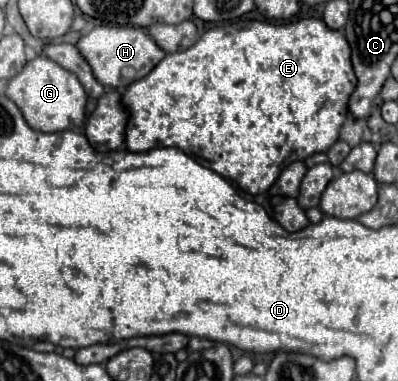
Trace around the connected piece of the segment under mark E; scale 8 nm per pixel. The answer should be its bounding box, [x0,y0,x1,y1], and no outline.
[122,18,356,194]

